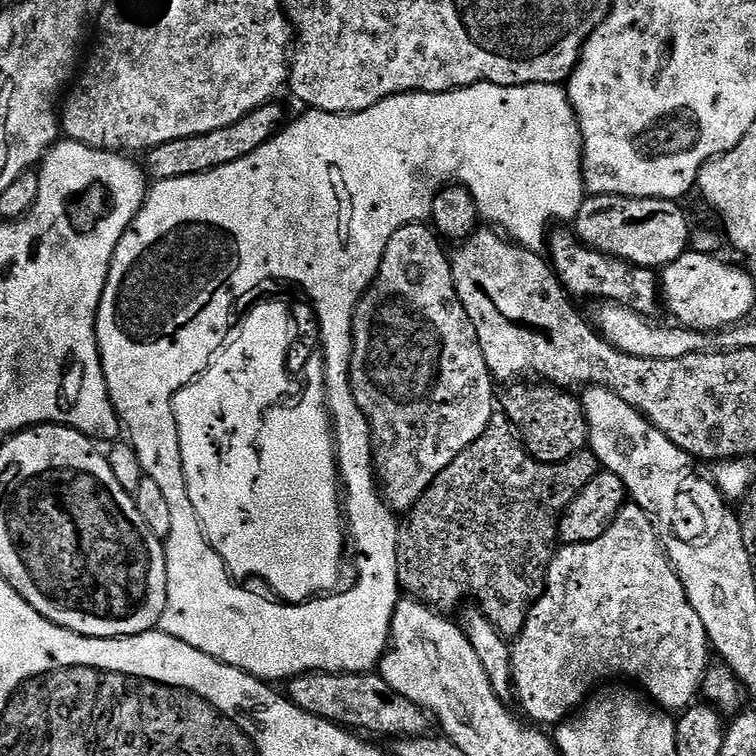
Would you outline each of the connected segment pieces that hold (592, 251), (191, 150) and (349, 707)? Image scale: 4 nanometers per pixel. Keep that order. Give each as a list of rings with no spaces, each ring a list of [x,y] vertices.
[[[568,226],[557,227],[551,233],[550,252],[551,248],[552,269],[569,296],[585,296],[588,300],[596,300],[595,302],[621,304],[649,318],[657,315],[656,307],[661,307],[662,304],[662,284],[653,269],[643,268],[628,260],[619,260],[617,256],[607,256],[597,248],[591,248]]]
[[[276,102],[264,104],[258,110],[246,114],[246,118],[234,122],[234,126],[222,126],[222,130],[210,130],[210,134],[178,138],[174,142],[162,142],[162,146],[147,149],[146,171],[149,177],[156,180],[186,178],[209,172],[218,166],[226,166],[230,162],[238,162],[238,158],[246,158],[246,154],[254,154],[254,150],[275,136],[285,123],[284,112],[278,105]]]
[[[302,672],[287,681],[286,688],[288,688],[286,695],[294,702],[294,706],[360,734],[373,732],[376,736],[392,736],[391,738],[409,740],[415,736],[429,735],[434,728],[434,721],[426,709],[410,702],[410,698],[398,694],[398,690],[390,686],[390,682],[386,682],[379,674],[372,672]]]

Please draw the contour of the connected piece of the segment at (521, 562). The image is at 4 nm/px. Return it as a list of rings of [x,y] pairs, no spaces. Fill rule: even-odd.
[[[493,411],[484,433],[470,446],[466,446],[466,450],[462,450],[462,454],[458,454],[458,458],[454,458],[454,462],[450,462],[450,466],[446,466],[446,470],[442,470],[442,474],[438,474],[438,478],[434,478],[434,482],[426,490],[426,494],[422,494],[422,498],[418,498],[415,506],[403,517],[400,526],[400,537],[398,538],[398,578],[400,579],[401,589],[411,599],[421,600],[426,607],[432,608],[435,612],[441,614],[452,614],[452,611],[463,600],[477,600],[480,603],[477,604],[479,611],[483,612],[484,617],[504,637],[515,638],[519,636],[520,631],[526,626],[526,618],[530,614],[530,610],[544,592],[548,576],[548,563],[552,561],[553,556],[558,551],[560,520],[564,517],[565,512],[568,511],[570,502],[574,502],[574,498],[578,498],[578,494],[584,489],[586,482],[590,482],[590,478],[594,478],[601,471],[599,458],[590,450],[574,454],[569,460],[561,464],[543,464],[538,462],[524,448],[524,442],[520,439],[519,432],[516,431],[516,428],[510,422],[510,418],[505,416],[503,411]]]

